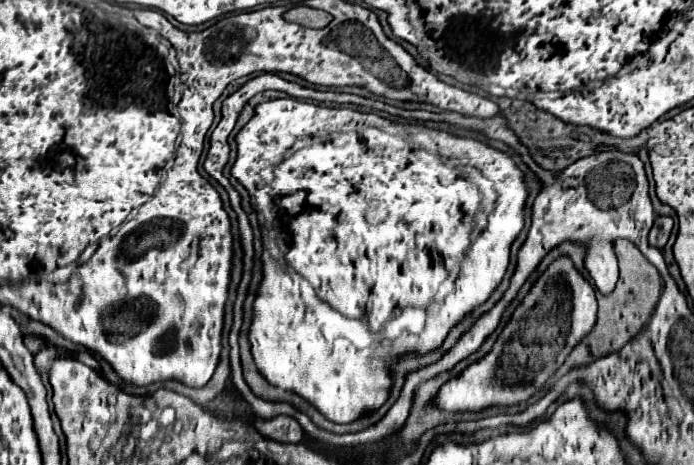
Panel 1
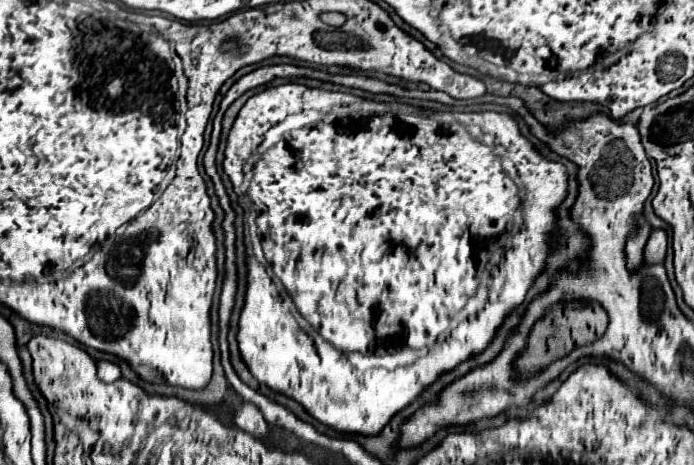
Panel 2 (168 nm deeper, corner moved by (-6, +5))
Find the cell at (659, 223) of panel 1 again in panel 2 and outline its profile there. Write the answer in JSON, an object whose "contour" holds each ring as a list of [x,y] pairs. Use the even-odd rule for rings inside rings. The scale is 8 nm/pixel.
{"contour":[[[661,228],[651,230],[649,240],[645,244],[645,262],[663,262],[665,260],[665,252],[667,252],[667,232]]]}

